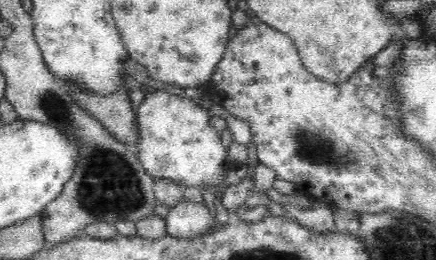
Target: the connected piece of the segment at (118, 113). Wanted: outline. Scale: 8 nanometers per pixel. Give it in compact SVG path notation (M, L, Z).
M86 93L72 95L120 142L127 143L131 149L136 147L139 129L134 127L134 112L130 105L130 97L126 93L116 93L106 97L86 95Z

